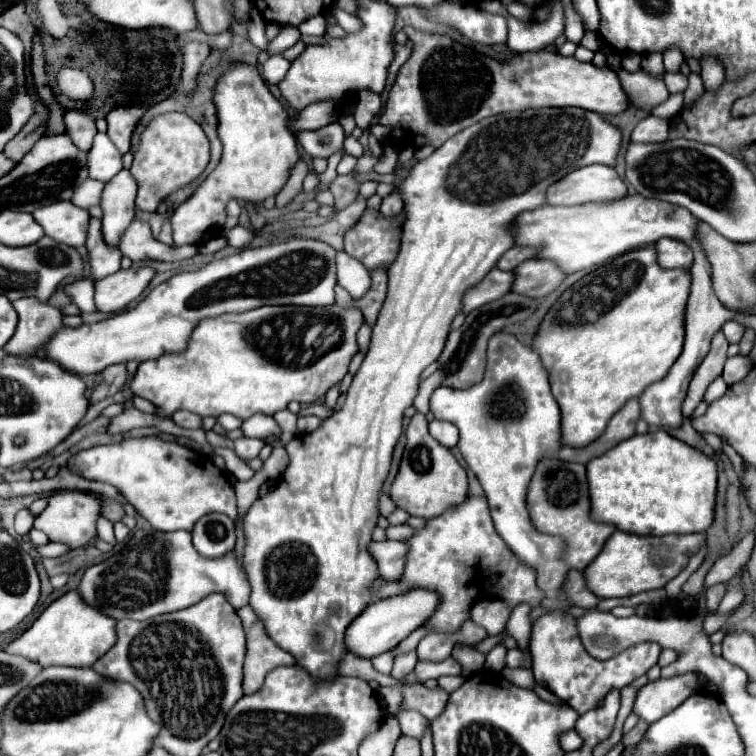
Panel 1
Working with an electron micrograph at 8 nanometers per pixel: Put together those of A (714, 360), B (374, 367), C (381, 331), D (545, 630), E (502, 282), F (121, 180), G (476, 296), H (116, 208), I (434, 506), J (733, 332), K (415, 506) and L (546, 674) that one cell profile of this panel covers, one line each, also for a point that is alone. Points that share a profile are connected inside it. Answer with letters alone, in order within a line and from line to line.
A
B C
D L
E G
F H
I K
J

